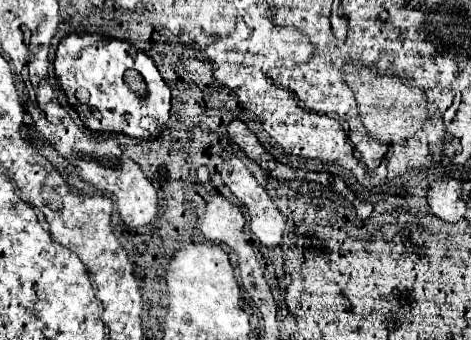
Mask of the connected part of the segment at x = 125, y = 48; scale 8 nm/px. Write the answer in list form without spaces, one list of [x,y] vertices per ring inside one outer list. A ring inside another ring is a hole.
[[[72,33],[60,41],[54,67],[58,83],[78,99],[78,113],[90,131],[116,131],[140,141],[152,141],[164,131],[170,119],[170,89],[154,61],[130,43],[96,33]],[[126,69],[148,71],[148,95],[144,99],[132,93],[124,83]]]

